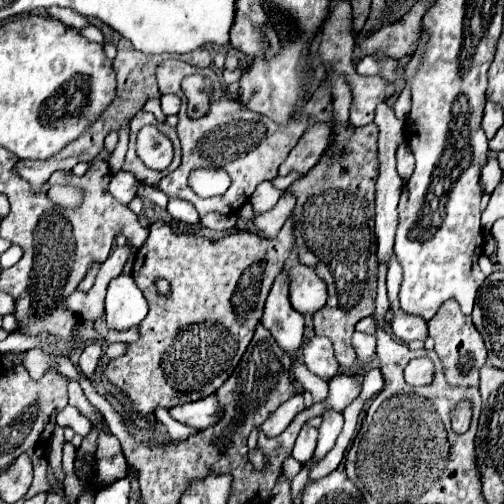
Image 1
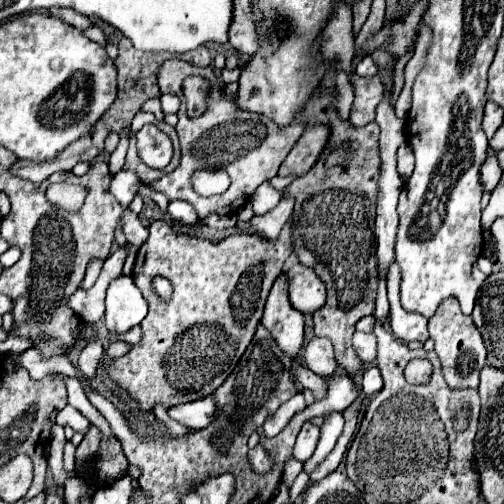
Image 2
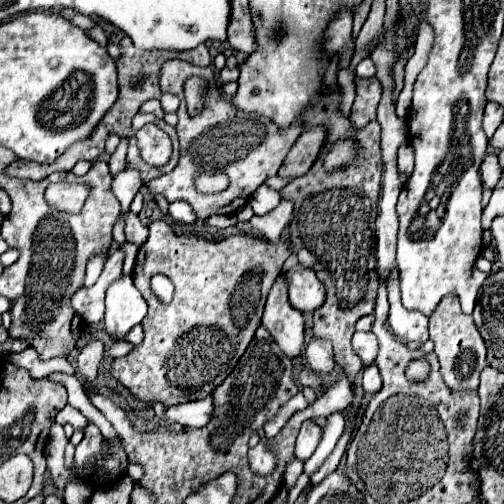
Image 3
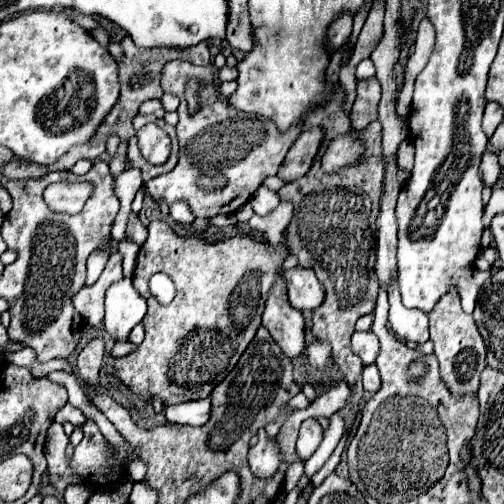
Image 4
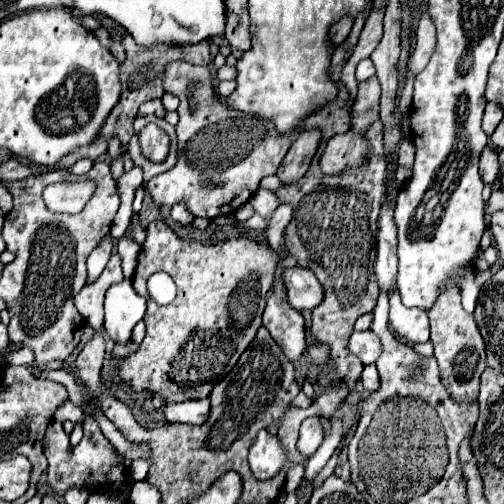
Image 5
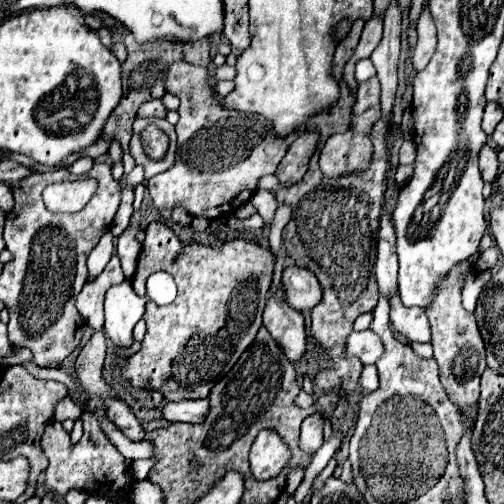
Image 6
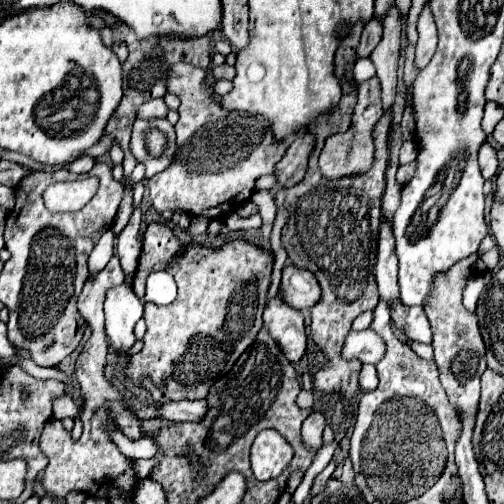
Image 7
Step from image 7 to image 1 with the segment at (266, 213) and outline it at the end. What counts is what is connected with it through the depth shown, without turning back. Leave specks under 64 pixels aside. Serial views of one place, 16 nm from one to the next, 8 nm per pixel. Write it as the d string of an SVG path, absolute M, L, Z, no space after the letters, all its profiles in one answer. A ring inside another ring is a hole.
M262 182L262 184L254 190L254 194L250 196L250 202L252 202L254 210L262 214L262 212L266 212L266 210L270 210L270 208L276 206L280 194L282 194L282 192L280 192L278 188L274 188L272 182Z

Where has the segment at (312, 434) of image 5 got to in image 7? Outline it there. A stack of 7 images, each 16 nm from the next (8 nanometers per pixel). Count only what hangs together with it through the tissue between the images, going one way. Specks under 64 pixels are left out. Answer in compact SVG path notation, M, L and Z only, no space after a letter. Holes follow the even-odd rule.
M322 412L310 414L302 424L302 448L312 452L322 446L322 430L326 426L326 416Z

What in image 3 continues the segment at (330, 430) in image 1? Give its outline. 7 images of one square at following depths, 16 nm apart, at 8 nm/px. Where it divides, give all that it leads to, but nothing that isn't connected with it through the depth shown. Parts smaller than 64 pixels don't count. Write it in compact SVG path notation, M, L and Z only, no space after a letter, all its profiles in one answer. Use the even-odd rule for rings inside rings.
M334 412L326 418L326 424L322 426L322 438L320 438L320 444L316 448L316 452L312 454L312 458L308 462L304 462L304 472L306 474L312 474L326 458L328 454L334 450L340 434L344 430L344 416Z

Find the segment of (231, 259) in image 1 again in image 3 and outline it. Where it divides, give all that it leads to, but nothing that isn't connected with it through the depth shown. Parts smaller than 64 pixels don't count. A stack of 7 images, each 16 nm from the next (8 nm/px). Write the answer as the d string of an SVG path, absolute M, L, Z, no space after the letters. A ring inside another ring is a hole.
M154 220L150 224L148 240L138 250L132 274L136 288L148 302L148 314L142 320L144 340L136 344L132 352L112 362L110 376L118 380L124 388L128 388L128 392L142 402L142 408L150 408L156 402L162 402L168 408L174 404L210 396L214 388L220 386L224 378L234 370L246 346L254 338L256 328L260 326L266 296L274 280L282 272L284 260L290 256L288 236L290 230L286 226L276 244L268 240L256 240L256 236L250 234L236 234L220 242L208 242L206 238L198 236L176 236L164 220ZM154 274L164 274L172 278L174 298L170 304L162 304L154 296L150 288L150 278Z

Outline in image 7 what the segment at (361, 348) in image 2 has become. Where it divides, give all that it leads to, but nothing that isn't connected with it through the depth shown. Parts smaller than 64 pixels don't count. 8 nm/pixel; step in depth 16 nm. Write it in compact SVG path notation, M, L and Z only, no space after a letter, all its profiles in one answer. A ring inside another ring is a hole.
M374 330L350 332L344 344L344 356L358 358L362 364L376 364L384 356L384 342Z

